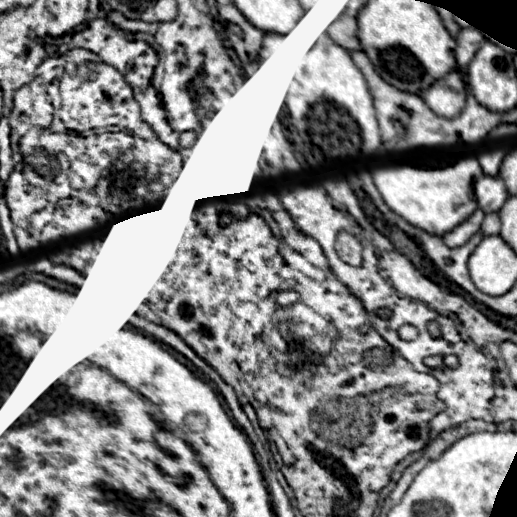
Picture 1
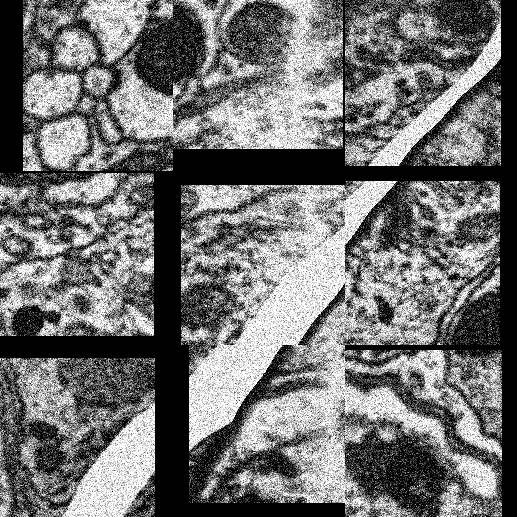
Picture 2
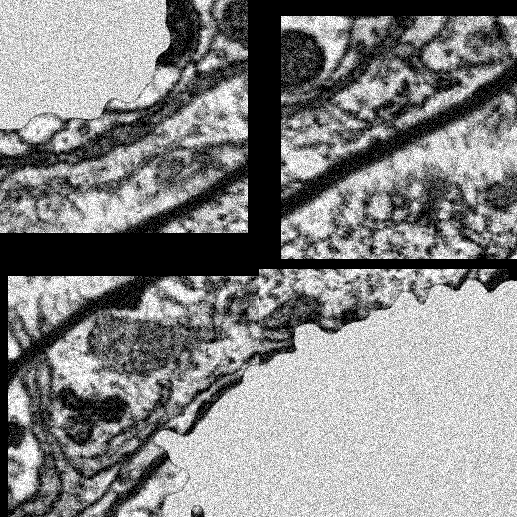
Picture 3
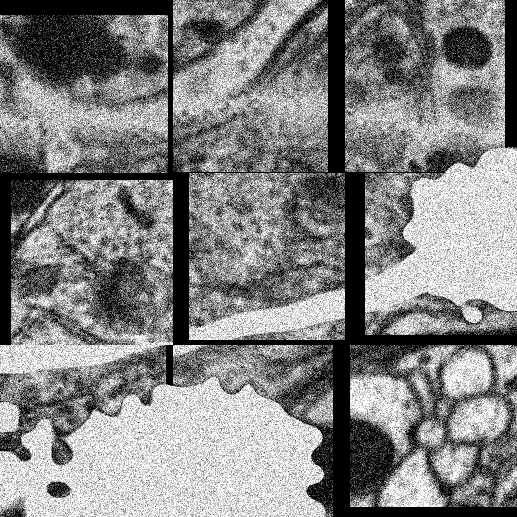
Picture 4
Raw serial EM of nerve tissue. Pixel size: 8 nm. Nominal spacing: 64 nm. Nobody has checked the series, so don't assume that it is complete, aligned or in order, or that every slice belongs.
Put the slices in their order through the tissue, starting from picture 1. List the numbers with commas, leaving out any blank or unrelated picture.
1, 4, 2, 3

